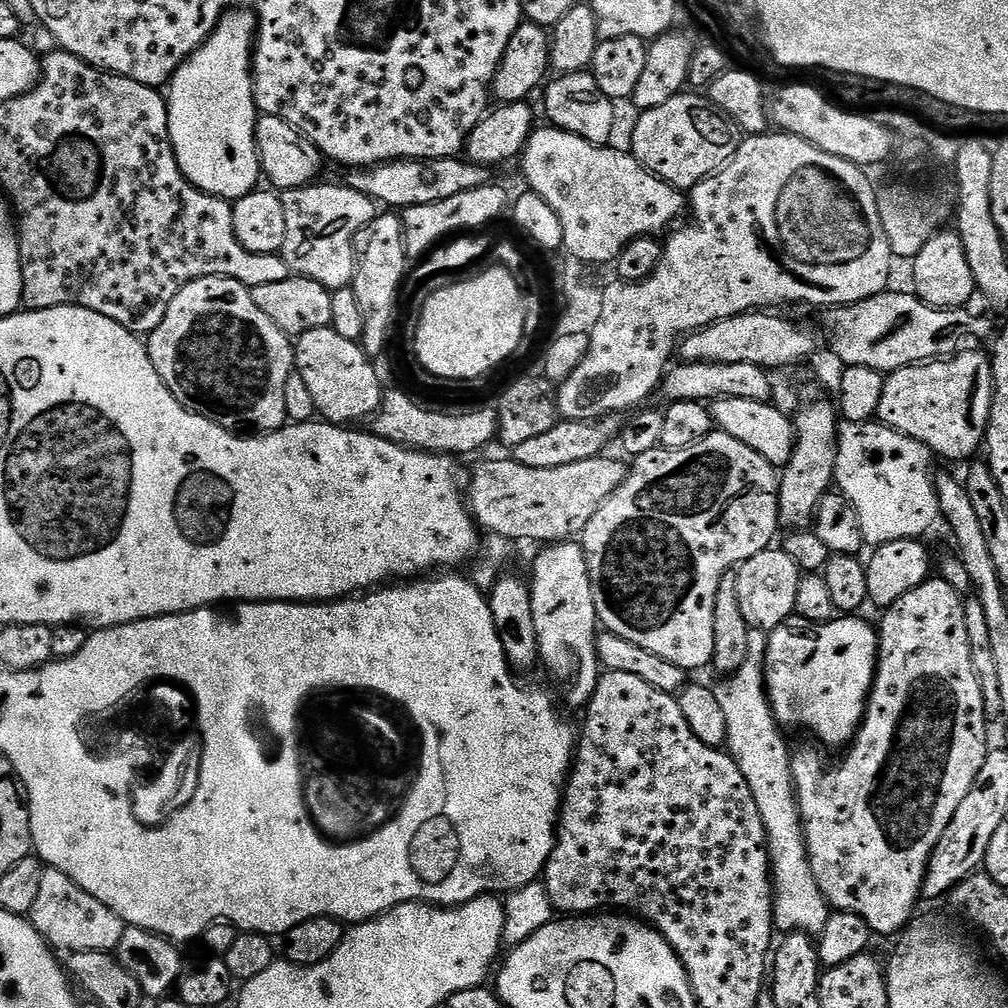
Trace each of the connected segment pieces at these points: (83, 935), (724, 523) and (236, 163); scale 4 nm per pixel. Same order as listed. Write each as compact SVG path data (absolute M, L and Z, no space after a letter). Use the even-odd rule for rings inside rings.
M45 867L42 882L38 885L38 896L30 913L33 926L40 931L40 937L53 949L64 954L73 952L115 953L125 930L125 923L114 910L110 910L98 898L86 894L62 870Z
M714 430L706 438L702 438L702 442L694 442L694 446L686 446L682 450L659 447L646 450L646 454L635 457L622 486L608 496L606 502L602 502L598 514L594 514L590 522L586 522L586 530L582 534L582 547L594 590L597 621L607 631L618 634L618 638L626 638L626 642L634 642L634 646L642 646L642 650L650 650L650 654L658 654L658 658L674 662L674 666L682 666L686 670L704 667L707 669L714 658L714 598L718 598L718 586L724 576L739 569L741 564L754 558L754 554L773 547L775 540L772 539L780 528L779 497L780 478L774 465L766 462L762 454L750 450L746 442L738 442L738 438L730 438L730 434L719 430Z
M229 10L224 13L220 19L220 23L216 25L216 29L212 32L205 44L202 45L187 60L182 62L182 66L172 75L170 81L170 89L166 99L168 101L168 129L170 130L170 138L174 146L174 154L178 166L182 170L182 174L190 183L201 188L204 192L209 192L211 196L220 196L229 202L241 200L246 194L257 191L259 180L262 180L262 169L260 167L260 152L256 149L256 121L258 119L258 109L256 107L256 90L254 87L254 41L258 36L258 17L251 10Z

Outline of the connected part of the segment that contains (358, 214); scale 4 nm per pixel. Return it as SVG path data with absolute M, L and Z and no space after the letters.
M317 182L307 188L290 188L280 196L282 210L286 210L286 242L282 255L289 269L297 276L305 276L329 290L347 288L356 278L356 235L378 215L377 205L366 194L340 184Z

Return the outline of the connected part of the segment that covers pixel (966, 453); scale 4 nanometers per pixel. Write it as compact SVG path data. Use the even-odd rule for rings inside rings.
M987 351L963 352L953 355L951 358L912 364L897 372L887 373L882 390L882 402L878 402L876 411L879 423L922 442L937 457L945 456L948 460L969 459L968 461L971 461L973 459L971 456L979 448L981 451L988 435L994 385L989 353Z

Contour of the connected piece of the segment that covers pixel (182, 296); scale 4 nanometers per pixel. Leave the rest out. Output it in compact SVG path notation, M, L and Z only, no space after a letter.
M211 276L182 286L174 302L170 302L166 318L162 318L160 325L147 337L146 347L154 370L186 410L237 434L277 432L289 423L286 382L296 366L294 340L258 310L251 288L242 282L225 276Z

